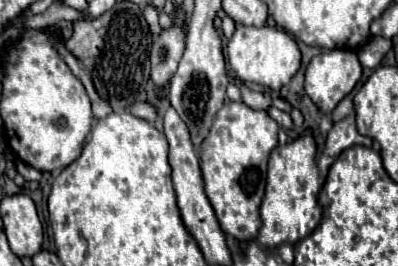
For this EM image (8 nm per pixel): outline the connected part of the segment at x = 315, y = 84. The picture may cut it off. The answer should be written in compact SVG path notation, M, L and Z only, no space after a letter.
M329 50L311 58L305 70L305 92L323 112L331 112L359 82L361 64L355 52Z

